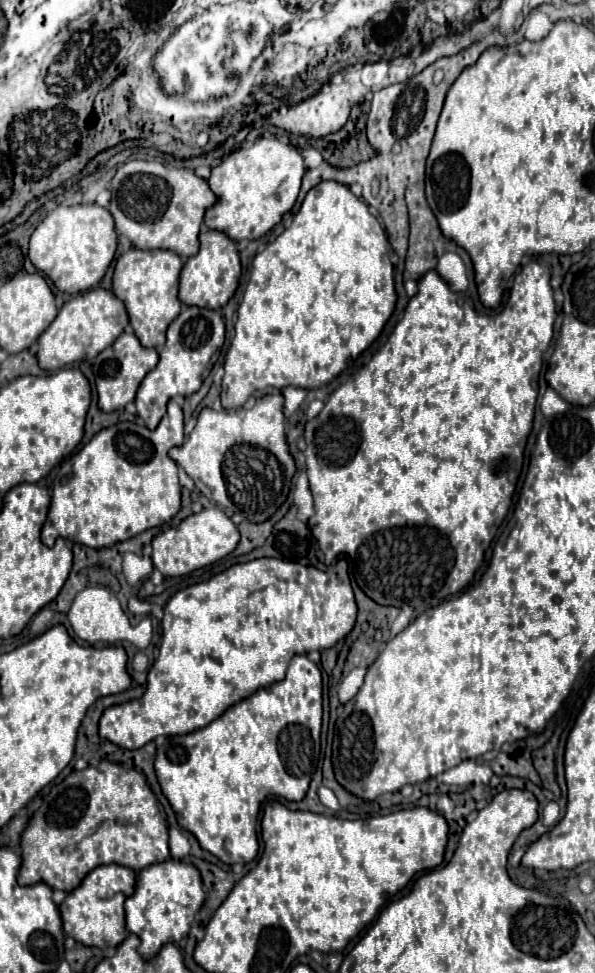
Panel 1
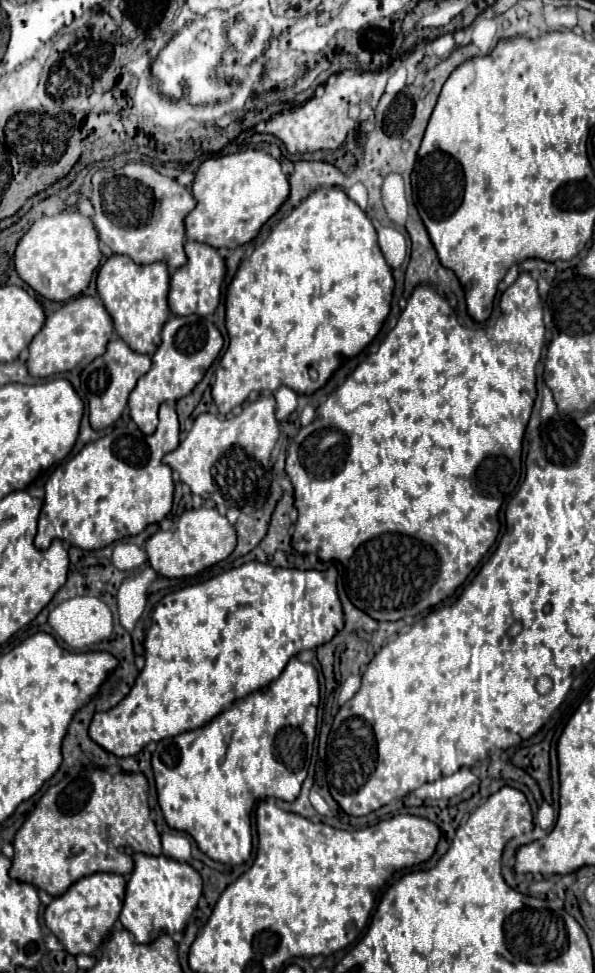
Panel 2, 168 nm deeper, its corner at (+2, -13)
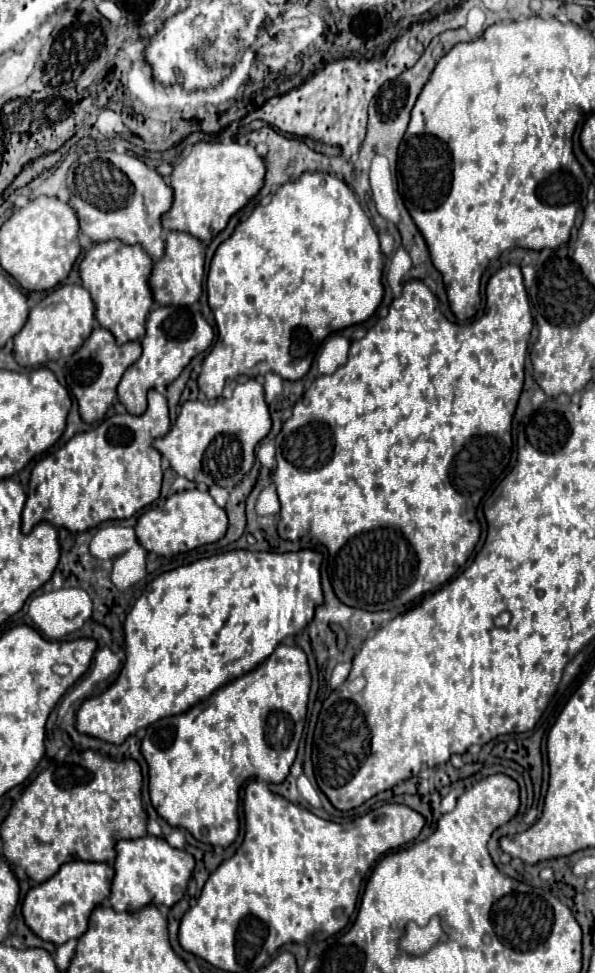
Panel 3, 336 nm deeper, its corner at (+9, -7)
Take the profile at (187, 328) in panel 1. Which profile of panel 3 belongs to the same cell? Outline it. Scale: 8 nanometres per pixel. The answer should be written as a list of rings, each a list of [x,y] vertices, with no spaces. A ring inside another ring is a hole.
[[[197,305],[193,307],[155,307],[145,325],[145,337],[141,341],[143,353],[141,357],[123,373],[121,383],[117,387],[119,401],[127,407],[129,413],[141,415],[147,407],[147,391],[155,387],[165,387],[179,377],[183,367],[201,351],[205,351],[213,343],[213,329],[203,319]]]

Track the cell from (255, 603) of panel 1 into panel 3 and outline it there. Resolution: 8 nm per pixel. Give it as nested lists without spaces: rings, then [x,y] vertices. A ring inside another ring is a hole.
[[[235,549],[235,551],[221,553],[221,555],[203,557],[203,559],[197,559],[193,563],[189,563],[189,565],[181,565],[181,567],[175,567],[171,571],[165,571],[165,573],[157,575],[155,581],[147,583],[141,597],[135,601],[131,611],[125,615],[125,623],[123,623],[125,663],[123,663],[119,675],[117,675],[117,679],[103,693],[93,695],[93,697],[83,701],[83,705],[77,711],[77,731],[119,745],[129,735],[137,733],[139,729],[155,723],[161,717],[179,715],[181,711],[187,711],[189,707],[193,707],[201,699],[207,699],[213,691],[217,691],[219,687],[223,687],[231,679],[239,677],[241,673],[251,671],[257,663],[265,661],[273,653],[273,647],[277,647],[277,643],[281,643],[287,635],[297,635],[313,619],[315,607],[323,603],[323,591],[321,591],[321,581],[319,581],[319,565],[321,565],[321,553],[313,551],[313,549],[301,549],[301,551],[295,551],[295,553],[257,553],[257,551],[247,551],[247,549]]]

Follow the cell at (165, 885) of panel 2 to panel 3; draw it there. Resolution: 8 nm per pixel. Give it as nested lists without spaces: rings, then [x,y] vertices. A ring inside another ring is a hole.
[[[145,835],[141,839],[121,839],[115,851],[115,877],[109,895],[109,905],[115,911],[135,911],[149,903],[171,907],[185,895],[195,867],[195,859],[187,851],[175,849],[165,839],[153,835]]]

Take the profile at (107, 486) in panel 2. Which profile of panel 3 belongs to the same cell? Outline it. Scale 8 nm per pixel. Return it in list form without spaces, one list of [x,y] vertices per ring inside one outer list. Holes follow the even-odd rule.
[[[149,391],[143,415],[111,415],[99,427],[77,433],[63,447],[39,459],[31,471],[27,503],[23,507],[23,533],[47,521],[69,531],[87,531],[103,521],[129,519],[139,509],[151,505],[161,491],[161,453],[151,447],[155,437],[169,431],[167,399],[159,391]]]

